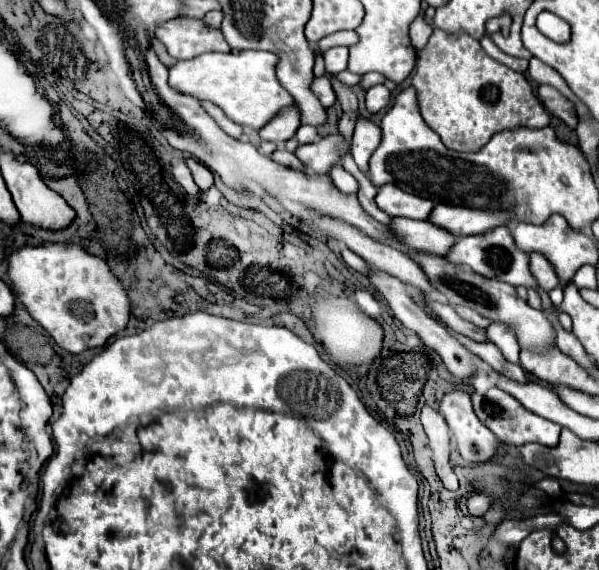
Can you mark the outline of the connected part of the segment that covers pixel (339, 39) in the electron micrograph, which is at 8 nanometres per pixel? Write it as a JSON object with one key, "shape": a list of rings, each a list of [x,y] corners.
{"shape":[[[335,32],[335,34],[329,34],[323,40],[319,40],[317,46],[319,46],[321,52],[325,52],[325,50],[329,50],[333,46],[351,46],[355,42],[357,42],[357,34],[355,32]]]}

